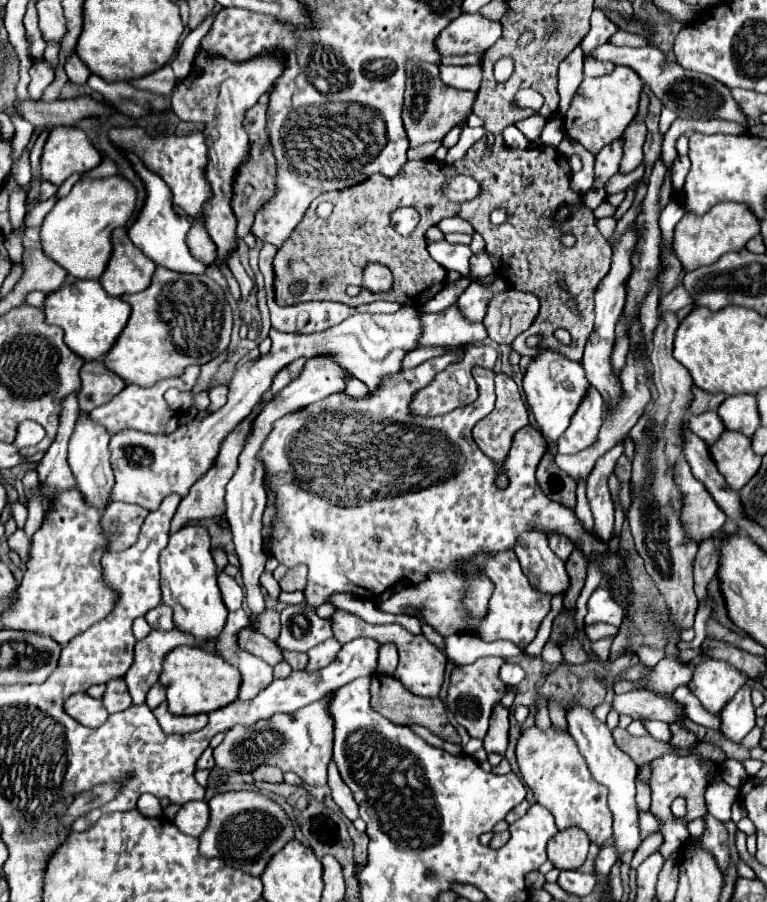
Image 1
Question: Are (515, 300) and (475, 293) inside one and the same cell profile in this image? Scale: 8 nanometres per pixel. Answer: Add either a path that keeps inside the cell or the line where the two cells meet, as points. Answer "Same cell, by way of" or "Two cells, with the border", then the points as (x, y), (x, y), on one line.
Two cells, with the border (483, 322), (483, 319), (487, 314), (487, 309), (490, 300), (495, 295), (502, 293), (503, 291), (506, 291), (509, 288)

